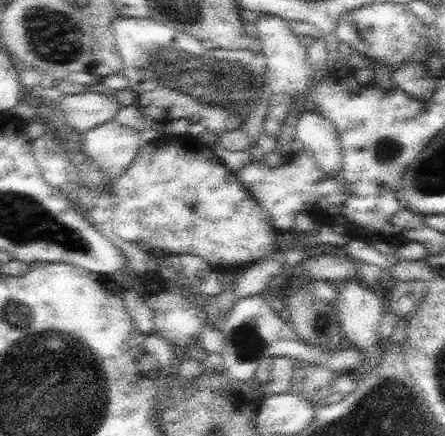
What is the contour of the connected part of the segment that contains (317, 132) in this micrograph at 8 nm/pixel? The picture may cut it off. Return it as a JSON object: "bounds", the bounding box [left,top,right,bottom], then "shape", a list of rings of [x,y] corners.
{"bounds":[295,111,343,176],"shape":[[[302,111],[298,116],[295,130],[296,139],[300,139],[303,143],[303,147],[311,152],[312,158],[319,166],[319,169],[325,176],[334,176],[343,165],[342,144],[340,144],[338,128],[336,128],[334,121],[324,118],[324,116],[316,113],[316,111]]]}

